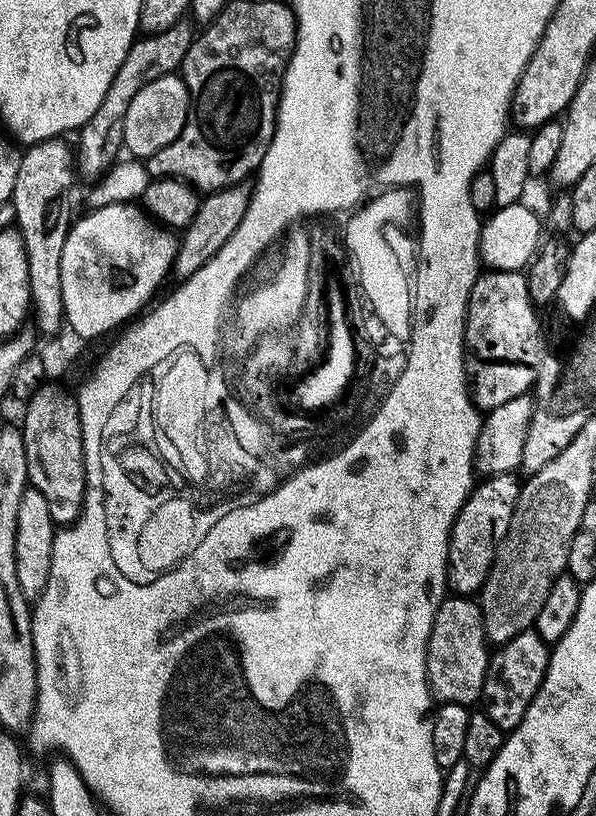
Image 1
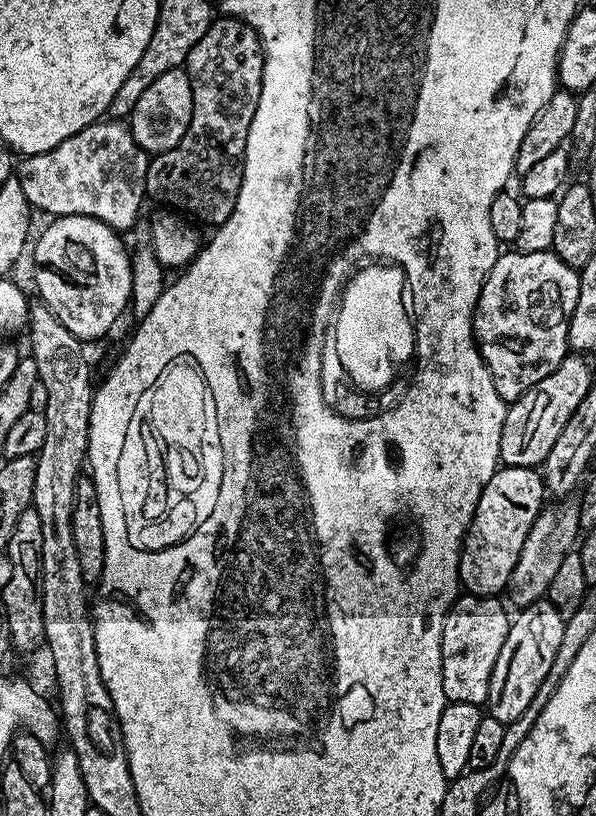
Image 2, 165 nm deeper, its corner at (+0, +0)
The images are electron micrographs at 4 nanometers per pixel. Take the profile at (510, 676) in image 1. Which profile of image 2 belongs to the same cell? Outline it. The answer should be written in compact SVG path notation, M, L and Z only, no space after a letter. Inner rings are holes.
M546 598L519 609L520 617L508 625L506 642L498 653L498 662L494 662L494 674L490 674L490 690L486 701L487 715L498 718L504 725L520 717L526 706L538 694L550 666L554 666L554 654L558 654L558 645L562 643L562 630L566 617Z

